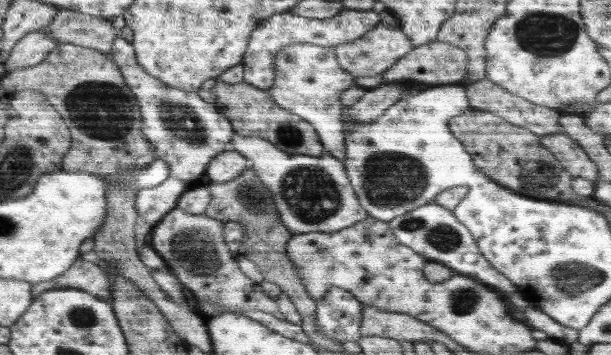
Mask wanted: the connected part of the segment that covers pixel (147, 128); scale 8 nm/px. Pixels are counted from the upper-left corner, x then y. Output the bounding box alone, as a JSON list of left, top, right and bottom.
[109,37,235,185]

